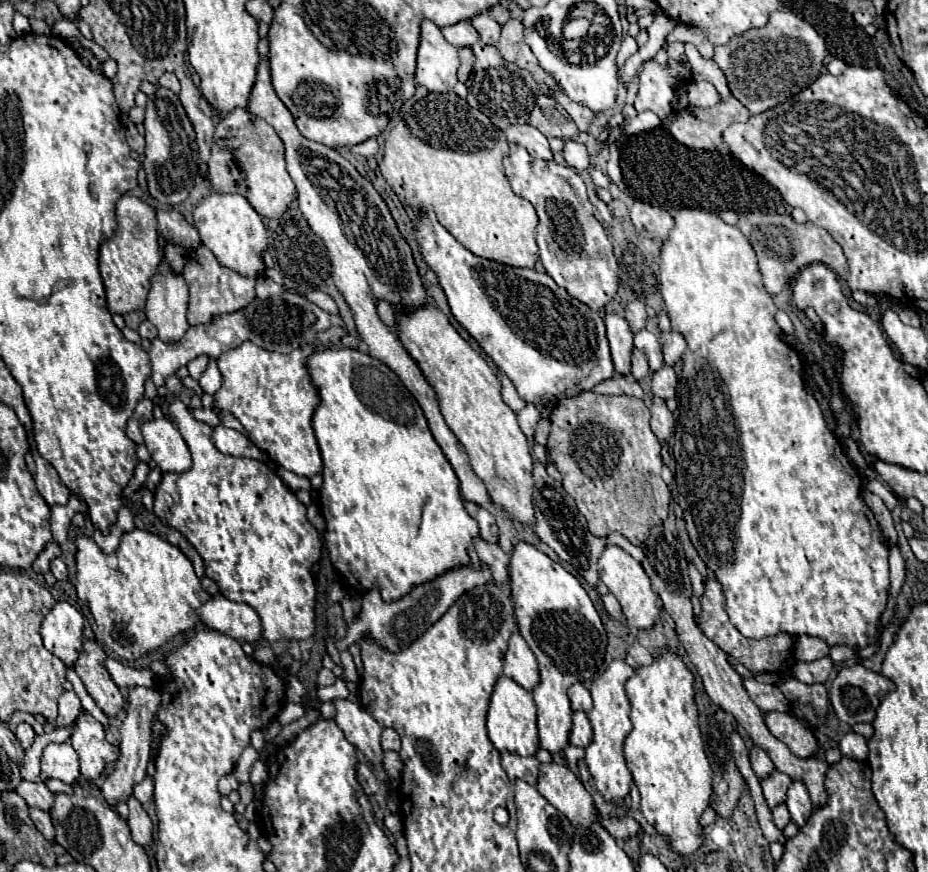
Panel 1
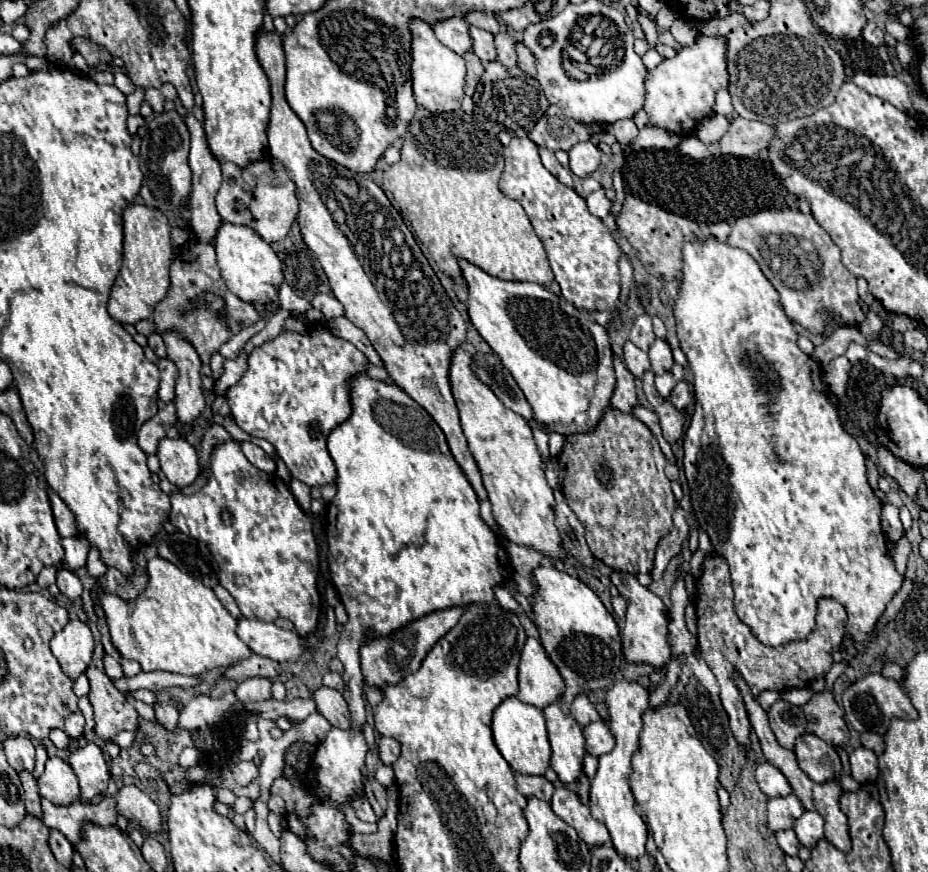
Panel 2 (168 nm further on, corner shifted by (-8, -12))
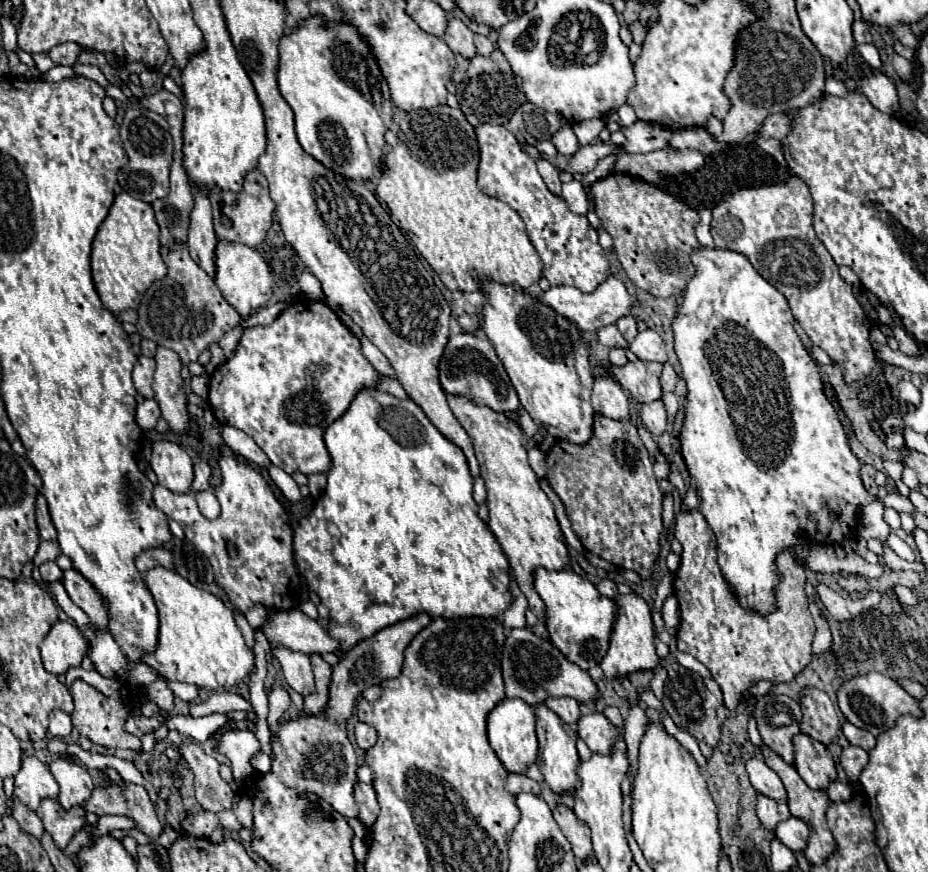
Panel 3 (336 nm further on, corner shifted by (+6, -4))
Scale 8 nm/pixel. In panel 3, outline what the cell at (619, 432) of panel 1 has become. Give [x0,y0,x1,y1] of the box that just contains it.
[546,416,663,580]

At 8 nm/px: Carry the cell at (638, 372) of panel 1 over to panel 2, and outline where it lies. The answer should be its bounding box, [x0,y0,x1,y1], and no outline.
[623,340,651,378]

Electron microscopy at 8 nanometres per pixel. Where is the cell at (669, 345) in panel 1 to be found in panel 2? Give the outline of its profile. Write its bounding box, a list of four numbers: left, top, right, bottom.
[655,364,683,398]

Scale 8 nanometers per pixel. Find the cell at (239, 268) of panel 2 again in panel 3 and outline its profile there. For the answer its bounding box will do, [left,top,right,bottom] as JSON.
[215,240,273,316]

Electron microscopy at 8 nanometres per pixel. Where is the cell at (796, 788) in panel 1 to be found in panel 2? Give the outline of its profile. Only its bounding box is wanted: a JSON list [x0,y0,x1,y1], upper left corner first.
[795,810,823,848]

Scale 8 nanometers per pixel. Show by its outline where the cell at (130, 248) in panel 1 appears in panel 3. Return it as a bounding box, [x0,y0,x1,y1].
[91,192,167,314]

